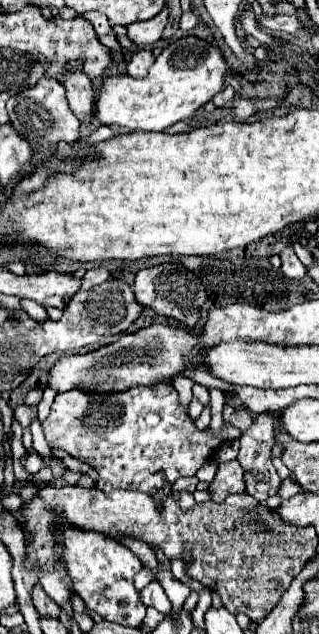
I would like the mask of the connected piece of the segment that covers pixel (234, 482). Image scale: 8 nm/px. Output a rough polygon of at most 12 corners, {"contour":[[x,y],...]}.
{"contour":[[239,461],[219,465],[209,483],[213,503],[223,503],[231,493],[243,493]]}

